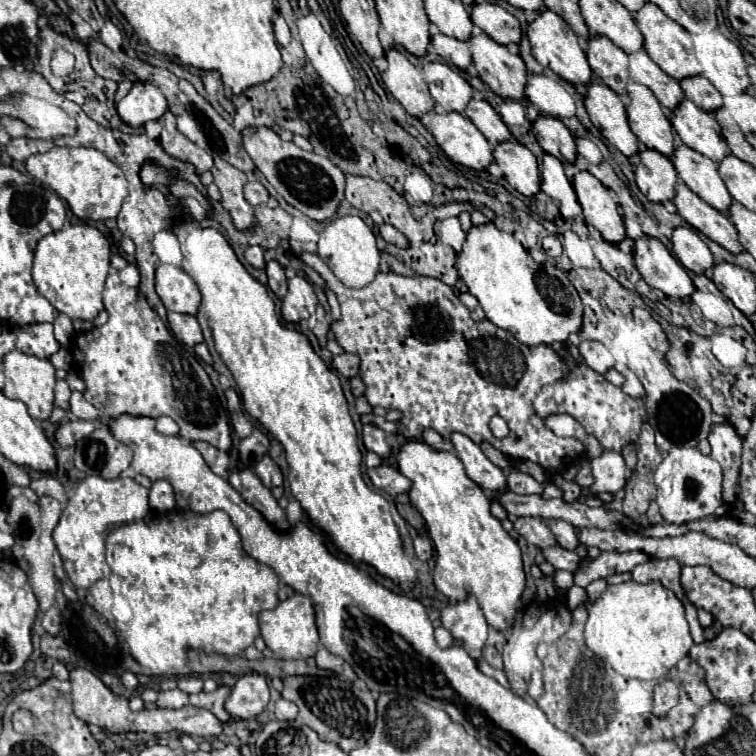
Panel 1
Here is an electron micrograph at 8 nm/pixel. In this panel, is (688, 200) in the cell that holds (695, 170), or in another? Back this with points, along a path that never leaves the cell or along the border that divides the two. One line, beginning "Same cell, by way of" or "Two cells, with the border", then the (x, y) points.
Two cells, with the border (679, 178), (700, 199), (706, 201), (708, 205), (712, 205), (720, 213), (725, 213), (728, 216)

